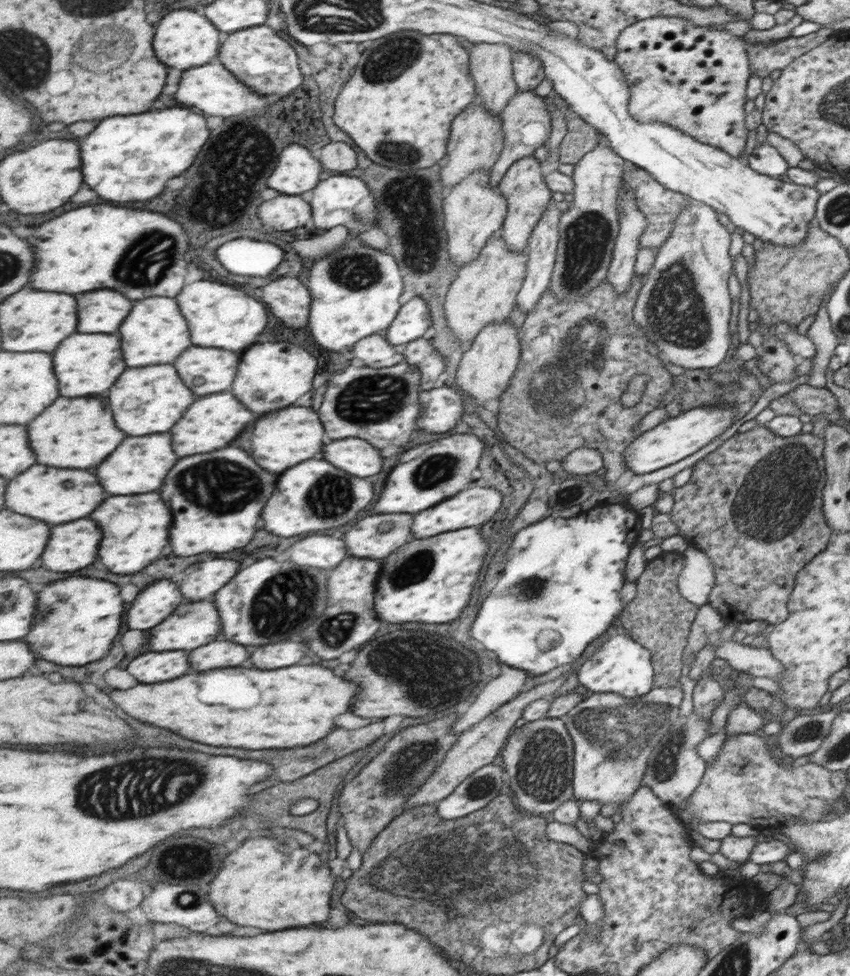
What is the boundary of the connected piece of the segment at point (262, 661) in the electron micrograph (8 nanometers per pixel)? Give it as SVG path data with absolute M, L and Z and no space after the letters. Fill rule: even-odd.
M279 642L271 646L259 646L253 652L253 668L277 670L299 664L309 654L309 646L303 642Z

